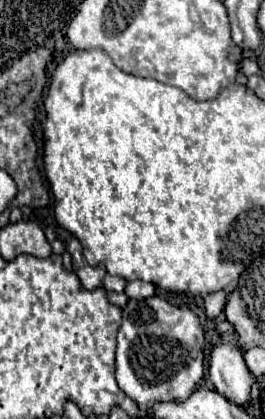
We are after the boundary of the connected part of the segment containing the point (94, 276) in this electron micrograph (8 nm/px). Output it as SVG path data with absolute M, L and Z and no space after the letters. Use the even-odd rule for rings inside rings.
M75 242L71 244L69 252L71 252L71 256L73 256L73 272L79 276L83 288L87 288L87 290L99 288L99 286L103 284L103 276L105 276L103 264L99 264L99 266L89 266L87 260L83 258L79 246L75 246Z

